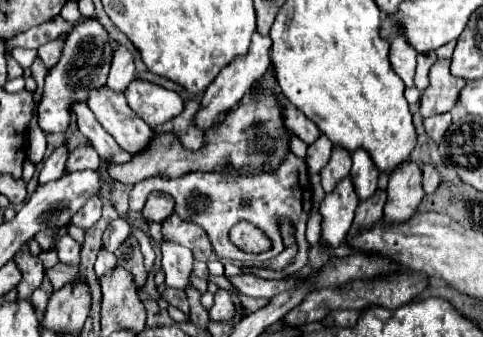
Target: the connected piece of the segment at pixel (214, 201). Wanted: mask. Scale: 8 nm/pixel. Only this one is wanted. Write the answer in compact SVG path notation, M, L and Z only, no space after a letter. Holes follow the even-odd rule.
M288 155L288 159L278 167L278 171L274 173L258 173L254 177L226 177L226 175L218 175L218 173L202 173L202 171L194 171L194 173L186 173L178 179L162 179L162 177L150 177L144 179L140 183L134 185L134 189L130 191L130 209L134 211L142 211L146 199L150 193L166 193L176 201L174 213L178 217L182 217L184 221L194 221L196 225L200 225L208 237L210 243L216 251L216 255L220 259L232 259L238 263L264 263L268 259L278 257L284 251L284 241L282 241L282 233L280 233L280 219L288 219L292 223L292 227L296 227L296 243L298 243L298 253L294 257L294 261L280 269L280 271L272 271L272 269L248 269L254 275L260 275L264 279L284 279L284 277L292 277L296 275L308 261L308 243L304 237L306 231L306 221L312 209L312 191L310 191L310 181L308 181L308 173L306 173L306 163L304 159L298 159L296 155ZM248 199L252 201L248 207L242 205L242 201ZM238 221L250 221L252 225L256 225L258 229L262 229L270 239L272 239L272 251L268 253L260 253L260 255L252 255L252 253L242 253L240 249L236 249L230 241L228 241L228 231L234 223Z

